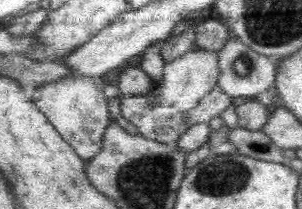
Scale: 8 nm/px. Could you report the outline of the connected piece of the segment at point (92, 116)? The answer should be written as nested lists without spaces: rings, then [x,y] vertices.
[[[72,74],[54,82],[44,83],[31,91],[31,98],[48,122],[61,137],[84,160],[100,152],[102,135],[111,118],[108,119],[107,97],[97,79],[86,75]]]

